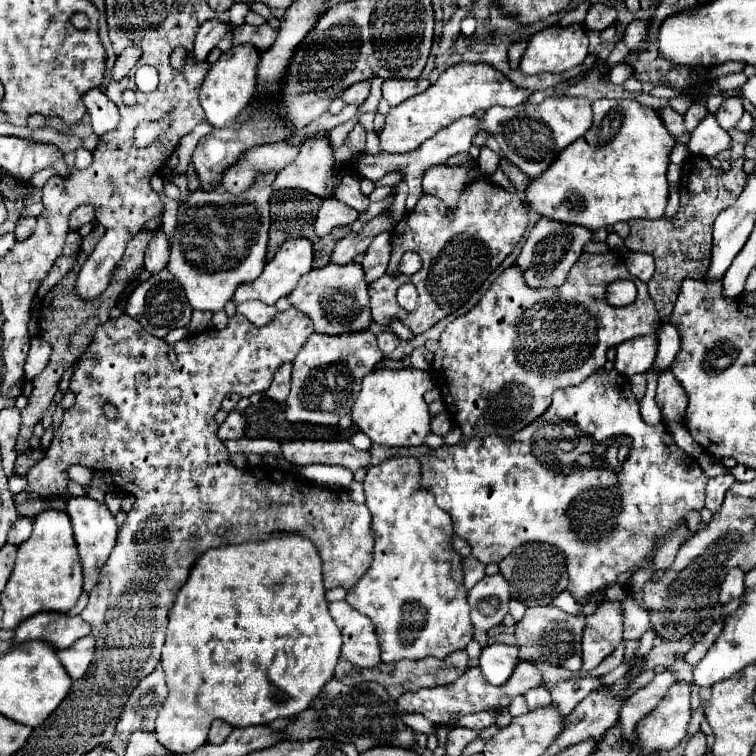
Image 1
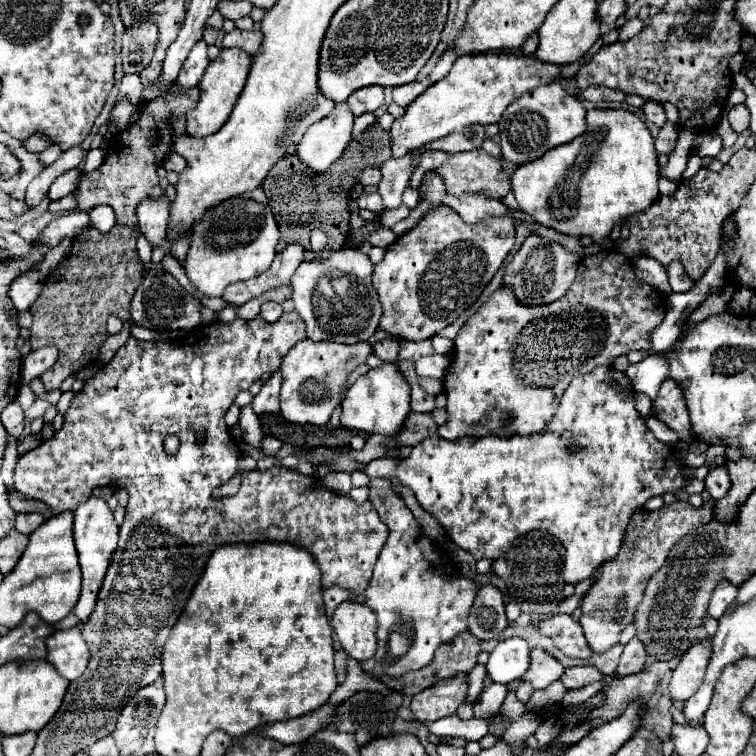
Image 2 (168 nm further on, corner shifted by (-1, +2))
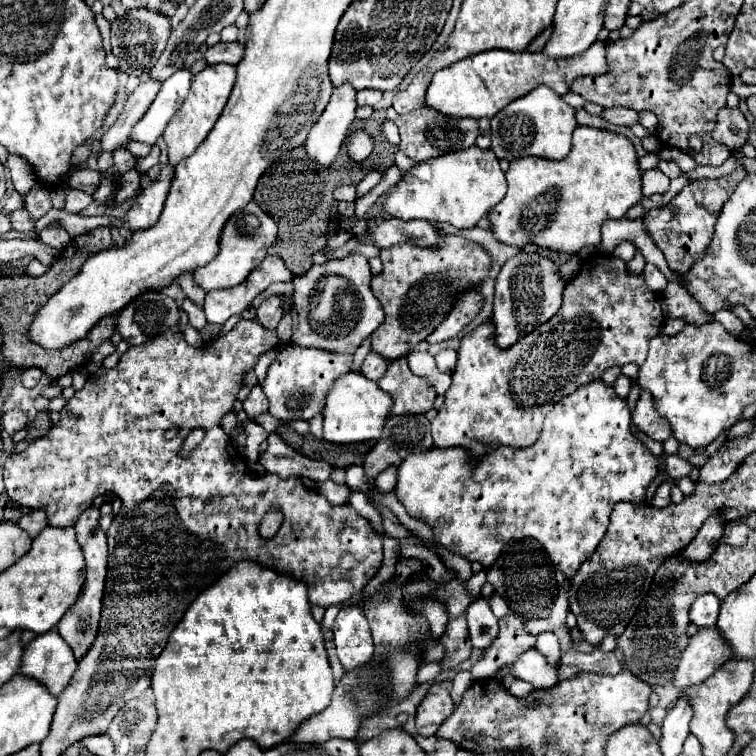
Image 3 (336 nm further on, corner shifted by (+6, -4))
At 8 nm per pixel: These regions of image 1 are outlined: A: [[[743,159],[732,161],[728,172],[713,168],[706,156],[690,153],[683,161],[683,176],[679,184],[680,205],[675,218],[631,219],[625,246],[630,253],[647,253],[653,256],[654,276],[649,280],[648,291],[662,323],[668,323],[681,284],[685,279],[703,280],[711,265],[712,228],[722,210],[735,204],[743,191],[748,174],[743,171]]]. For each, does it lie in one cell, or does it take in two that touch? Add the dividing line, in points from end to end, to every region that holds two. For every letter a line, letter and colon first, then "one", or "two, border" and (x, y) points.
A: one

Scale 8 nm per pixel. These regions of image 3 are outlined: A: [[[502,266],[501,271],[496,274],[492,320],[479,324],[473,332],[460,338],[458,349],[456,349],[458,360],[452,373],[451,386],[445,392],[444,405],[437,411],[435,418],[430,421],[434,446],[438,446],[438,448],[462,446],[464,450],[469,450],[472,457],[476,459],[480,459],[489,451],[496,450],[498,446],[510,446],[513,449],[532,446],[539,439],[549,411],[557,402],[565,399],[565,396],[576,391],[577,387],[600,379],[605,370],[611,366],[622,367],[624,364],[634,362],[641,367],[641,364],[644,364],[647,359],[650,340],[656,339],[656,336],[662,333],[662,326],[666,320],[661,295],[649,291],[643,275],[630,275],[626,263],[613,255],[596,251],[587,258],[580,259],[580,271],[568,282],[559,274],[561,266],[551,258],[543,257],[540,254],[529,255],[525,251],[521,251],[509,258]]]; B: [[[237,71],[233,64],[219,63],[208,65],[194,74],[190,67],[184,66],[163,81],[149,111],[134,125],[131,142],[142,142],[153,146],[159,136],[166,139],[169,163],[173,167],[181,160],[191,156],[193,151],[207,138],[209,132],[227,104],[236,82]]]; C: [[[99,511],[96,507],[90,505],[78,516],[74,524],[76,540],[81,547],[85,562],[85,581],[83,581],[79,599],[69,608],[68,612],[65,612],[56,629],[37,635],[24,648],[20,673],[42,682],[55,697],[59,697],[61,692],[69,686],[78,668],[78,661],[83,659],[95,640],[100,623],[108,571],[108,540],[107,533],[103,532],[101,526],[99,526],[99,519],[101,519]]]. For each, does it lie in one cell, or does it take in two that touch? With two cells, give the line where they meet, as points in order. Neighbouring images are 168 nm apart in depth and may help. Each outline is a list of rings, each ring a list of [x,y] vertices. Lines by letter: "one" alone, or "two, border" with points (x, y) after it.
A: two, border (567, 282), (558, 310), (510, 346), (501, 348), (494, 341), (492, 320)
B: two, border (194, 75), (190, 81), (188, 94), (166, 123), (162, 135)
C: two, border (56, 629), (68, 645), (78, 660)

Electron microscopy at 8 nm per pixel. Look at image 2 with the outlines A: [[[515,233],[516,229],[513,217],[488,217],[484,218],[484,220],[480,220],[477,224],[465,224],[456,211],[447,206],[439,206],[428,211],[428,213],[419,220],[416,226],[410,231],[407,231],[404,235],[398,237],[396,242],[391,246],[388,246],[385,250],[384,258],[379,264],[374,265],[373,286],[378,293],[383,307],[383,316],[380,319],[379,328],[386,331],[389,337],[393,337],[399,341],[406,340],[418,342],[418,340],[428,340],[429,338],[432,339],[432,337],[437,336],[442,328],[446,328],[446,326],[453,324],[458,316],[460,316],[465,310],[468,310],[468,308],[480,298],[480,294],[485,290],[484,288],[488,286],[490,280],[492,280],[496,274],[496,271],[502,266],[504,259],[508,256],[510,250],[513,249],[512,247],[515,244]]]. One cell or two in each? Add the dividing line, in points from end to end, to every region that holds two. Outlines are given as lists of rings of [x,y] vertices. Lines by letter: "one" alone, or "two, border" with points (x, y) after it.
A: one

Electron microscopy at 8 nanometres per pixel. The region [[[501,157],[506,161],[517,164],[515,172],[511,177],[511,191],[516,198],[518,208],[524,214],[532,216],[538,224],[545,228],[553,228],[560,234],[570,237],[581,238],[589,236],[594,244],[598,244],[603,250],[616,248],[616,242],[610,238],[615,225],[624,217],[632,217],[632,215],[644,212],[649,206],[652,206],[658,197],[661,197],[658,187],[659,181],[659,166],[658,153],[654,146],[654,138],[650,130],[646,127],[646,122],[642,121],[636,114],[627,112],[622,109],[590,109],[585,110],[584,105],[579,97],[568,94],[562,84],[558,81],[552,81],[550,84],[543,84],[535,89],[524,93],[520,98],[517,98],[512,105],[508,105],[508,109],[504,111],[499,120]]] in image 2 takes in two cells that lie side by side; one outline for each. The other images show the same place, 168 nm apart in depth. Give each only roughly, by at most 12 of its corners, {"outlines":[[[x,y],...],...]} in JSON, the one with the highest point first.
{"outlines":[[[552,81],[499,120],[501,157],[520,165],[587,131],[579,97]],[[590,109],[587,131],[517,165],[541,226],[616,248],[661,197],[646,122]]]}

